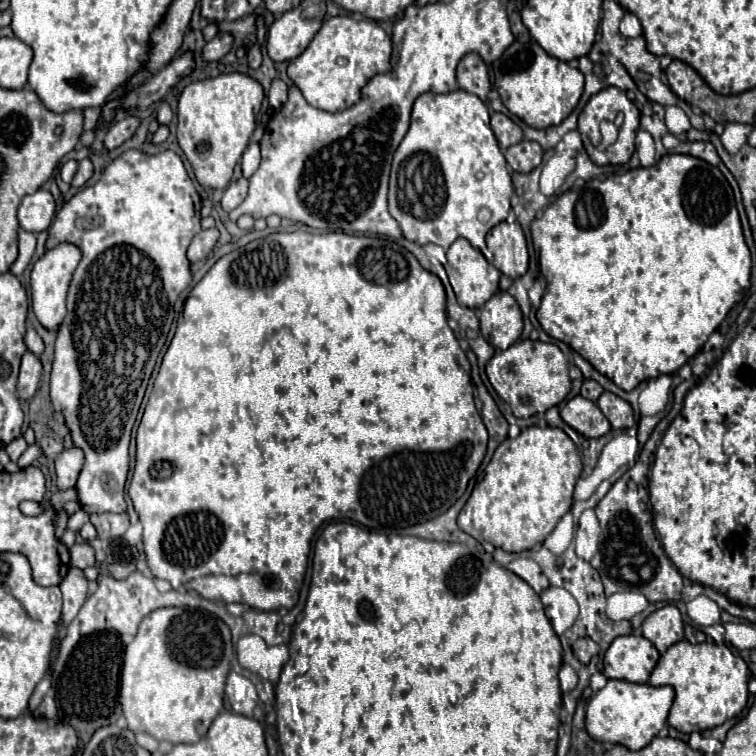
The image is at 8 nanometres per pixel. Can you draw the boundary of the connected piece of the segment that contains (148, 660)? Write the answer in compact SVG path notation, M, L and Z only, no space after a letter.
M164 607L142 619L140 629L130 645L126 645L122 663L120 705L132 733L148 733L158 741L196 743L200 741L214 717L224 707L224 683L234 655L228 625L208 611L188 607Z

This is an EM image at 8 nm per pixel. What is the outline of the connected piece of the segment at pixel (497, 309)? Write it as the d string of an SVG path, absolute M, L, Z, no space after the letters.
M498 291L482 307L480 331L494 349L502 349L502 351L520 339L522 311L510 293Z

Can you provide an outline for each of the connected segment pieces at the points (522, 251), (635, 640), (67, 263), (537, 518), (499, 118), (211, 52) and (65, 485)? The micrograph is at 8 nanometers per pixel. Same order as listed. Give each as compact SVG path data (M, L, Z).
M502 221L486 235L487 261L510 279L522 277L528 269L528 249L520 223Z
M622 635L612 641L604 655L604 675L630 683L646 683L660 653L642 635Z
M60 243L58 247L50 249L44 253L42 259L38 259L32 267L32 275L30 275L30 291L32 291L32 309L36 319L42 323L42 327L46 329L58 329L58 325L62 323L64 315L66 315L66 293L68 293L68 285L72 281L74 269L80 263L80 249L70 245L70 243Z
M528 427L524 429L516 439L506 439L498 445L492 461L486 467L486 475L482 479L482 483L477 483L470 495L470 499L466 501L464 509L458 515L458 525L472 535L474 539L478 539L482 543L488 541L494 547L500 547L504 551L510 553L520 553L520 551L528 551L534 545L542 543L552 529L556 527L556 523L562 519L562 515L566 511L570 511L572 507L572 493L574 493L574 485L578 481L582 473L582 461L580 461L580 453L576 449L576 445L572 443L572 439L558 427Z
M492 113L490 115L490 129L494 131L498 145L502 151L506 151L510 145L522 141L522 129L504 113Z
M220 33L202 47L202 59L204 61L218 61L230 51L230 47L232 47L232 35Z
M80 447L64 449L56 457L56 475L58 475L58 489L70 489L76 485L80 469L84 465L84 453Z

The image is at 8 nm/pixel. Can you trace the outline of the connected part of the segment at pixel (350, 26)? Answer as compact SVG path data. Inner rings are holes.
M338 15L324 21L306 51L290 61L288 77L300 87L306 101L322 111L342 111L360 101L362 87L380 73L388 73L392 57L392 41L386 31L368 19Z

